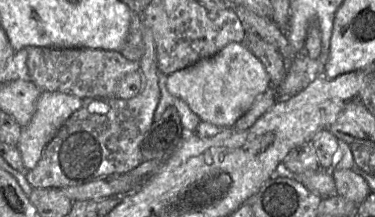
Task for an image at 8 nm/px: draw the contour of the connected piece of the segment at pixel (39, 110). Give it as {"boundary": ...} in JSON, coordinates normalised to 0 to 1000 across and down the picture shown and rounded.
{"boundary":[[[112,419],[77,571],[56,585],[48,682],[67,783],[88,779],[123,668],[176,553],[219,484],[221,456],[165,424]]]}

